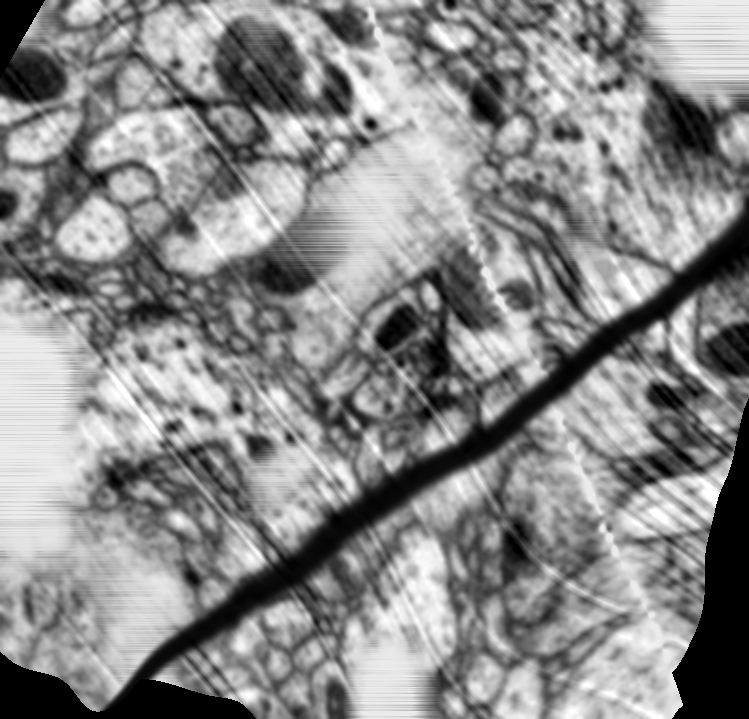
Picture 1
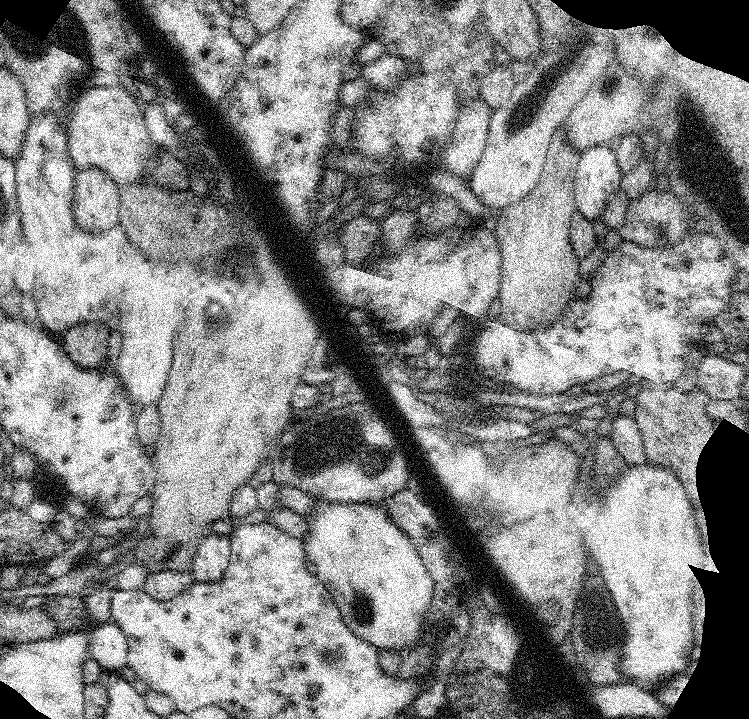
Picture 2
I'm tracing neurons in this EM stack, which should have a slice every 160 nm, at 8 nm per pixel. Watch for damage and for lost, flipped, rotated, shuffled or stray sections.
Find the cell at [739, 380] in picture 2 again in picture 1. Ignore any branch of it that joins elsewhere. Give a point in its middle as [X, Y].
[483, 680]

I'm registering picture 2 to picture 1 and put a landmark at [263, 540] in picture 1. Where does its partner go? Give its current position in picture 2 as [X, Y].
[449, 193]

